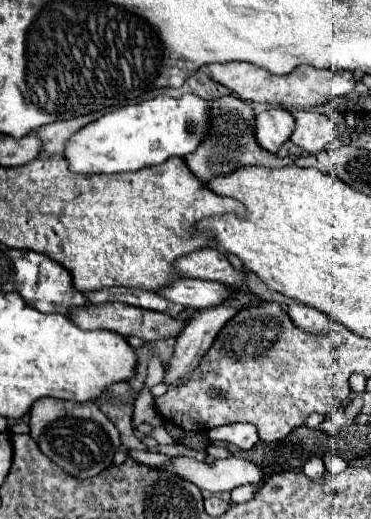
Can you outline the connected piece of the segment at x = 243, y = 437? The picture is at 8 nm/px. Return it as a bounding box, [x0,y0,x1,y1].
[207,423,259,449]

